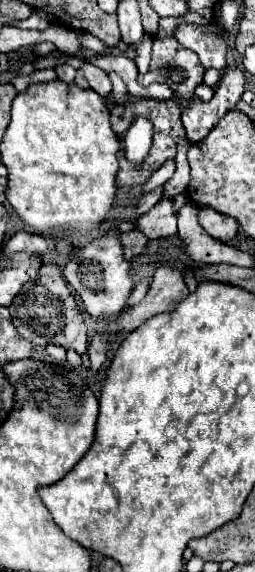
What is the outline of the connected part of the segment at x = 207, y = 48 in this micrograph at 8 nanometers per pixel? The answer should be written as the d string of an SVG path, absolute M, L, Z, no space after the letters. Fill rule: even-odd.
M180 24L176 28L176 38L182 46L198 54L204 68L226 68L226 42L222 38L222 28L218 24L192 26Z

